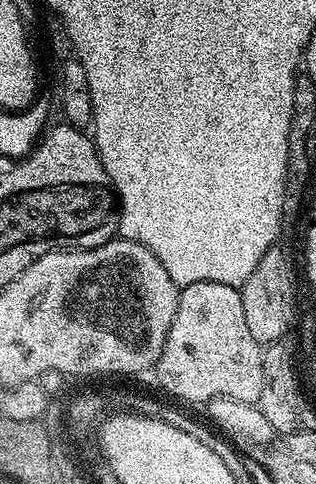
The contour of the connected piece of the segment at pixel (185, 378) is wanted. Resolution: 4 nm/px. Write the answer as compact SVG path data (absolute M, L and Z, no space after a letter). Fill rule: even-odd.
M197 281L193 285L182 288L179 292L179 304L177 305L177 313L173 317L173 321L169 325L169 333L165 345L161 349L159 360L155 362L153 368L155 379L172 395L172 400L184 399L187 403L199 403L205 405L210 399L217 397L229 397L236 399L242 403L255 403L261 397L261 385L263 384L263 351L261 344L253 341L253 336L249 334L249 328L245 322L245 308L241 305L241 290L237 287L230 287L229 285L221 285L217 281Z

